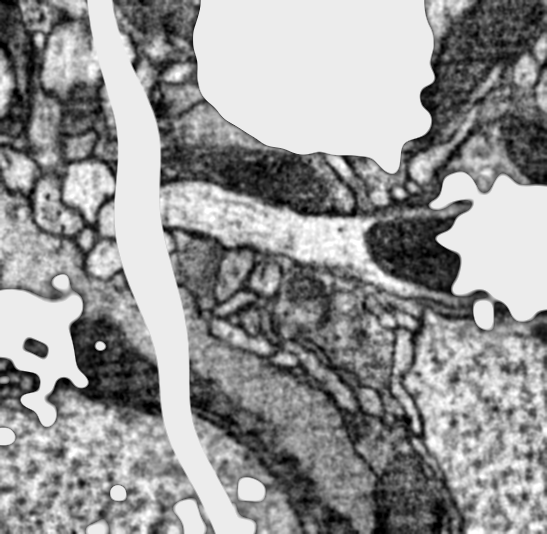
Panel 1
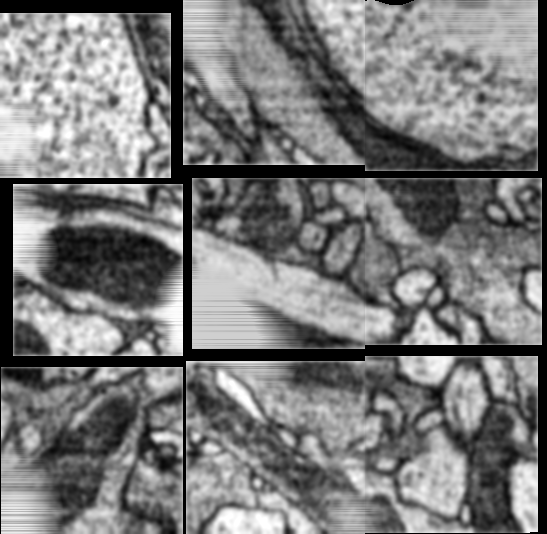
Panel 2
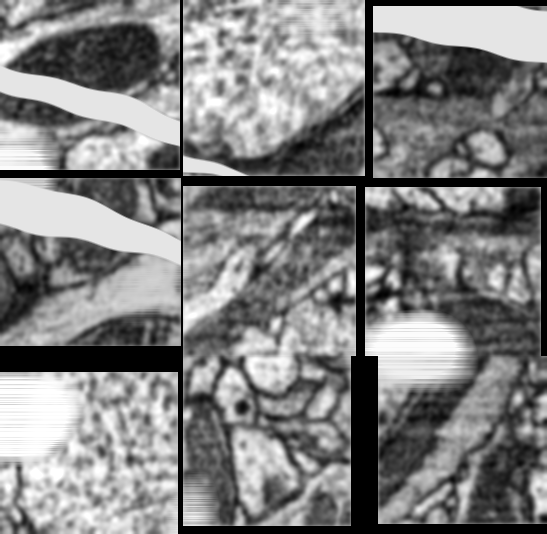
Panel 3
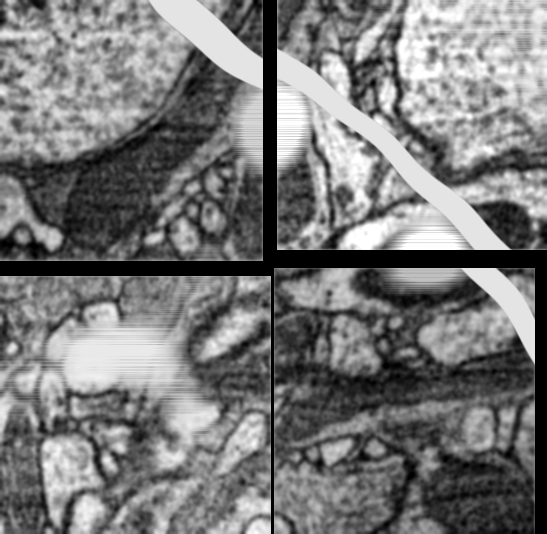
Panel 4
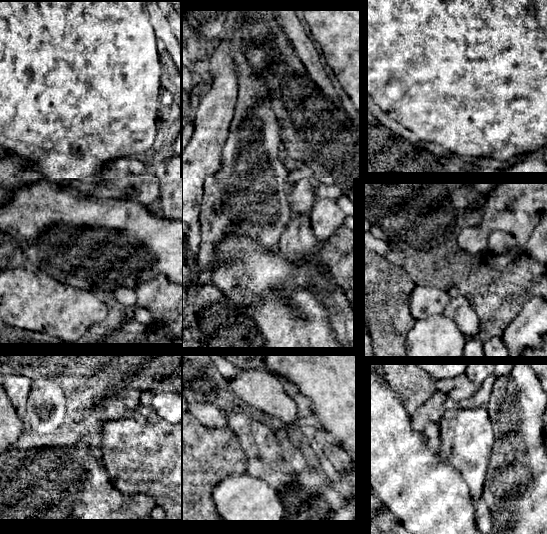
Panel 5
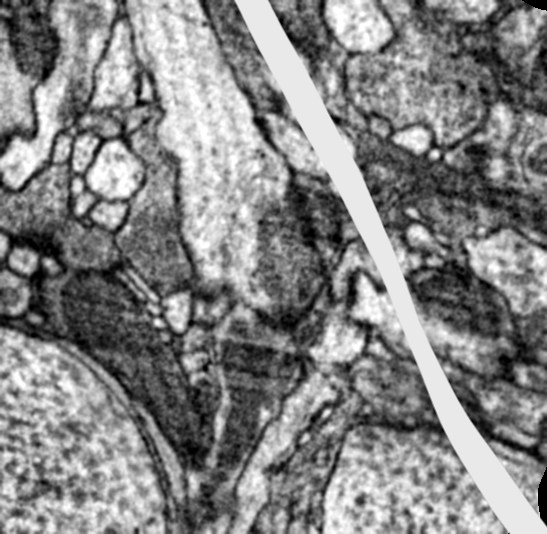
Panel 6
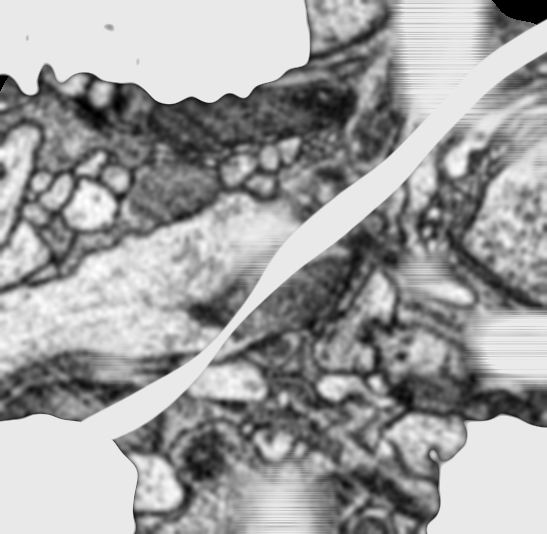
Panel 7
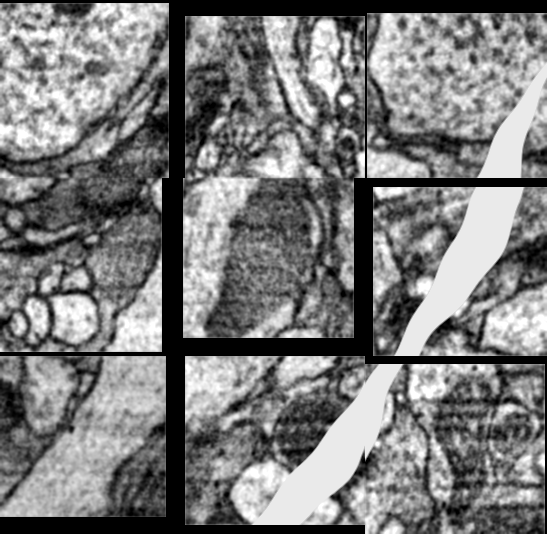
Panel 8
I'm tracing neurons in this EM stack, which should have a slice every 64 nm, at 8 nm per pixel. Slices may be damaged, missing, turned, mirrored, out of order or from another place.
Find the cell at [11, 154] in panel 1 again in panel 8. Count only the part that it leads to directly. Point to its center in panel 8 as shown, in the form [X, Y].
[17, 324]

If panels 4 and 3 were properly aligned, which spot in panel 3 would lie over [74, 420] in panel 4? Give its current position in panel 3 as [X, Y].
[258, 406]

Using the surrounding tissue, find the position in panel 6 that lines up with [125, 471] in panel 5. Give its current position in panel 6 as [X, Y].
[481, 79]

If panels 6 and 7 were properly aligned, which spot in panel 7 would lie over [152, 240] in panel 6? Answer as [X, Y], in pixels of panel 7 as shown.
[163, 196]

